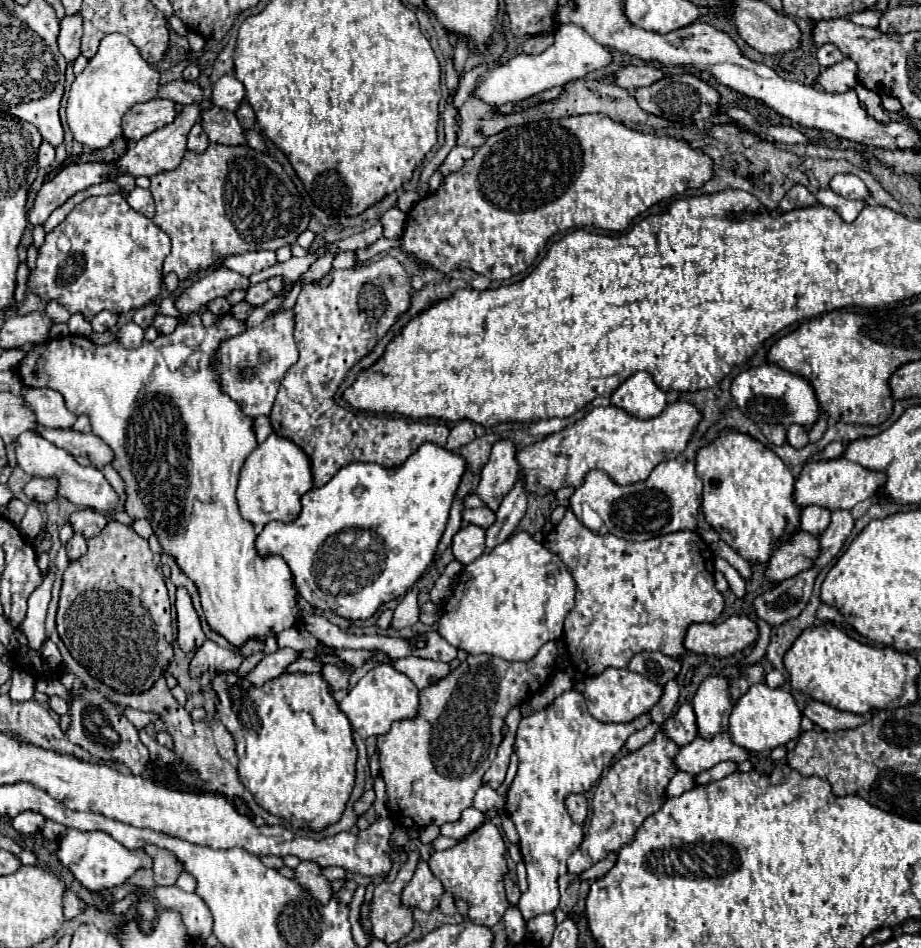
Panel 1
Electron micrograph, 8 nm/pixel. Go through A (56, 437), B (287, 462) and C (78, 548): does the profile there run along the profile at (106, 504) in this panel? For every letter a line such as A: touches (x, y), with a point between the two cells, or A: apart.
A: touches (53, 443)
B: apart
C: apart

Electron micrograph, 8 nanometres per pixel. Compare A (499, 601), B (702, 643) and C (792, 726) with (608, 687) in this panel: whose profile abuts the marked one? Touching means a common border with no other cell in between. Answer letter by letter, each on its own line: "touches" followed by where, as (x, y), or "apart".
A: apart
B: apart
C: apart

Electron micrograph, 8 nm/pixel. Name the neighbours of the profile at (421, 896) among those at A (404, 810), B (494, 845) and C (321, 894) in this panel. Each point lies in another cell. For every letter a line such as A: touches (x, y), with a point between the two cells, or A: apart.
A: apart
B: touches (439, 881)
C: apart

